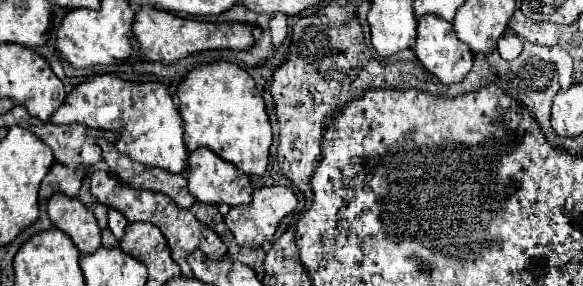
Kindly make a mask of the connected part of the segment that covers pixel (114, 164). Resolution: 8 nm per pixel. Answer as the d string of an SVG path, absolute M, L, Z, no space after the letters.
M113 144L103 146L103 158L109 170L127 186L137 190L155 190L171 196L181 208L191 208L195 196L187 190L187 180L183 174L171 174L163 168L147 168L145 164L133 162L129 156L121 154Z

